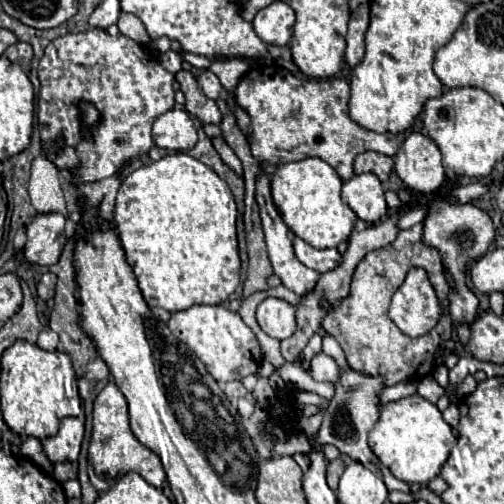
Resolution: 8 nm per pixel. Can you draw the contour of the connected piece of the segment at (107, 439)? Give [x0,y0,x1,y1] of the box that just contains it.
[88,382,166,492]

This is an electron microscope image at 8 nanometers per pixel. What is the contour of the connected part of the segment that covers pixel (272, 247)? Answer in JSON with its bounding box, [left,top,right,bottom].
[256,176,320,296]

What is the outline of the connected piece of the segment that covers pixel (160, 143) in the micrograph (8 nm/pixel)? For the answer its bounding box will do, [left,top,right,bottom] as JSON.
[152,108,196,152]

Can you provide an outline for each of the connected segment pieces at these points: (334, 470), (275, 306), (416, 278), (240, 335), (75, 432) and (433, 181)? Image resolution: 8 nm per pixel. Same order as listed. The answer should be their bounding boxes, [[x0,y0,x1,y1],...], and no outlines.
[[328,458,344,490],[256,298,296,338],[388,268,444,338],[168,306,262,382],[42,418,84,464],[394,134,444,194]]

